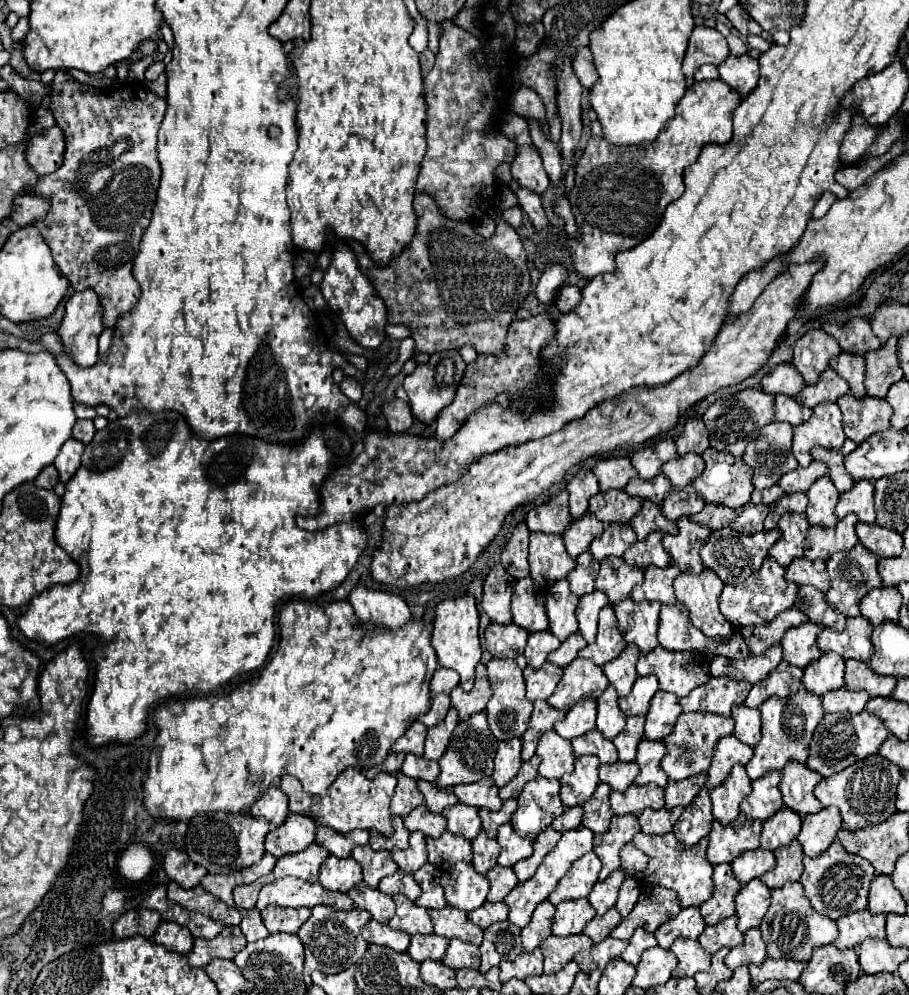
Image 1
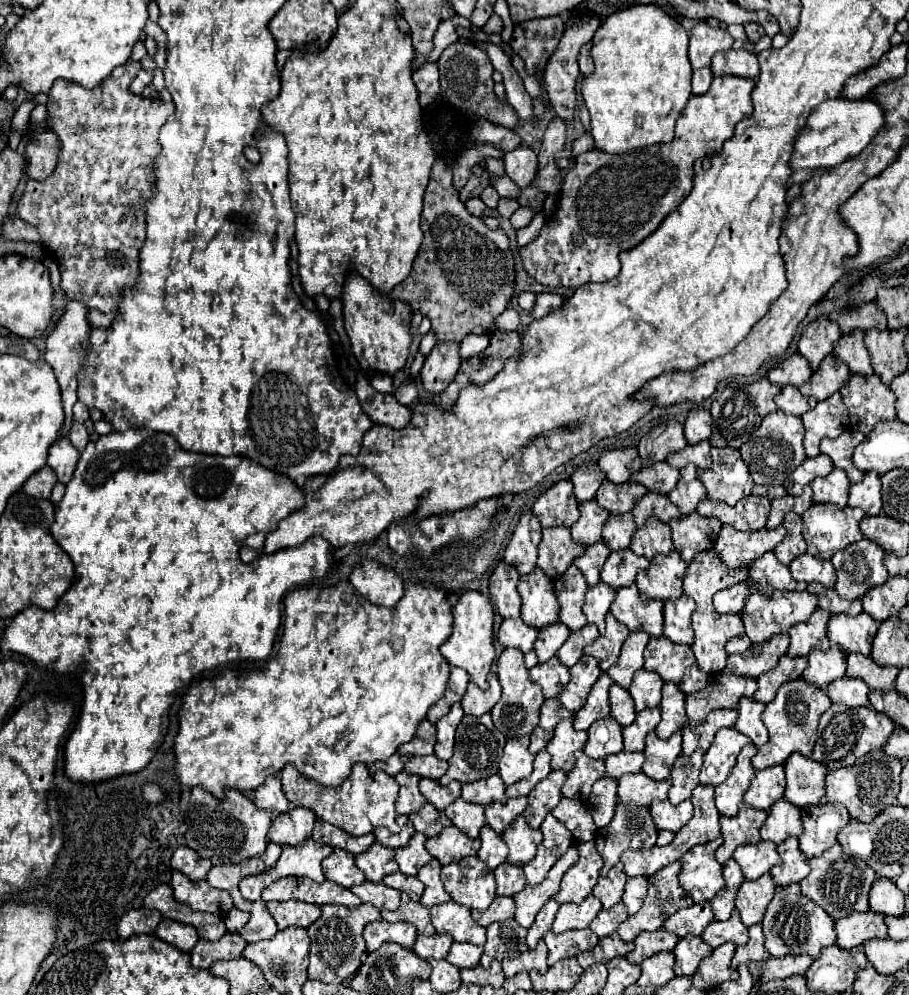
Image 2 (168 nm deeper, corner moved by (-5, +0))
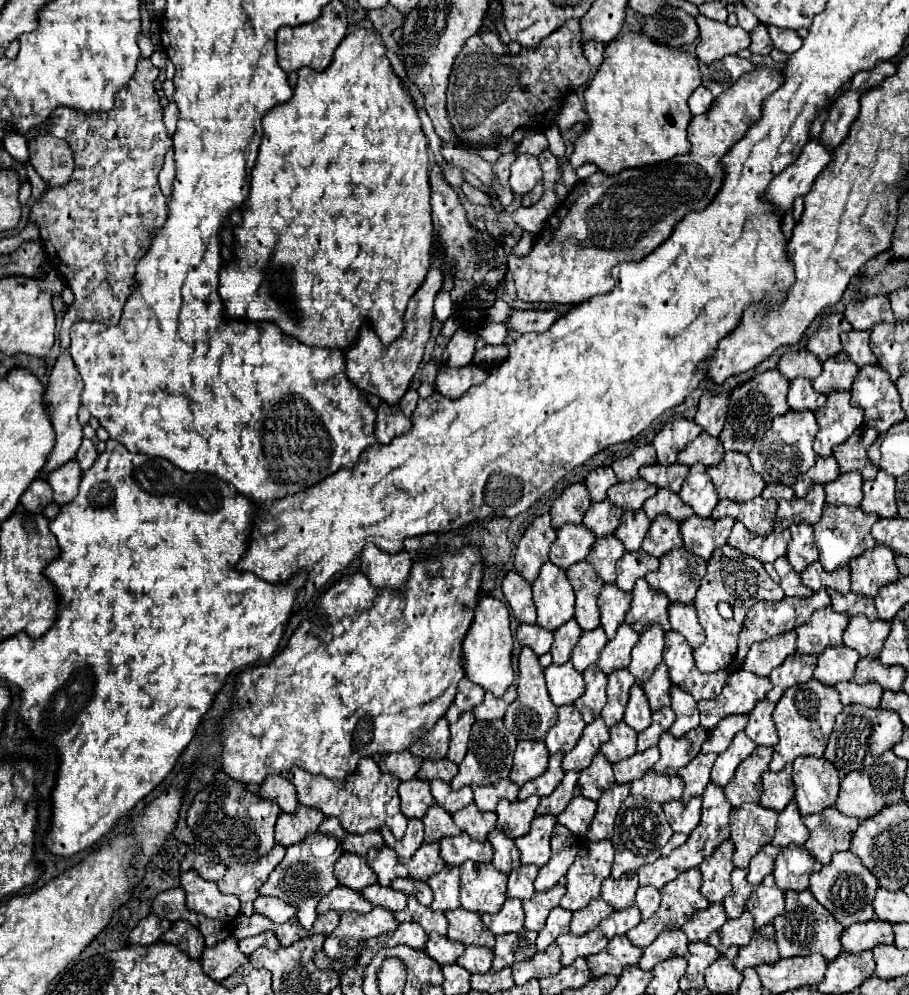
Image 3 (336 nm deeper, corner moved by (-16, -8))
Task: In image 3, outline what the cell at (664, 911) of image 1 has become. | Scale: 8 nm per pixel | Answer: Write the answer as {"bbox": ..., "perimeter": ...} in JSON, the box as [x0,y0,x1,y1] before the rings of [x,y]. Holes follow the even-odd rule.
{"bbox":[628,868,710,948],"perimeter":[[[690,868],[686,872],[682,872],[674,882],[668,882],[662,890],[662,904],[658,908],[658,912],[654,916],[650,916],[648,920],[642,920],[636,928],[628,930],[628,940],[634,944],[634,946],[640,946],[640,948],[646,948],[650,946],[660,932],[664,930],[676,930],[680,928],[684,922],[688,922],[688,918],[692,918],[696,914],[696,910],[704,910],[710,906],[710,902],[700,894],[700,868]]]}

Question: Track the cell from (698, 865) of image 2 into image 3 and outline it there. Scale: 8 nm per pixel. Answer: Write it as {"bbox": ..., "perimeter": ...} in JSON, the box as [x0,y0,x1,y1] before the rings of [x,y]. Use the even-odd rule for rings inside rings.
{"bbox":[700,840,734,904],"perimeter":[[[726,840],[724,844],[720,844],[714,850],[712,856],[708,856],[700,864],[702,894],[706,896],[706,900],[710,904],[722,902],[732,892],[732,884],[730,884],[730,874],[734,870],[732,854],[734,854],[734,844],[730,840]]]}

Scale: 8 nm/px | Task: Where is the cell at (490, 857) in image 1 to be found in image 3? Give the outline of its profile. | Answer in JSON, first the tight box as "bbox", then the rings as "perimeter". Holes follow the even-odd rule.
{"bbox":[488,830,522,874],"perimeter":[[[492,830],[488,834],[488,842],[494,846],[494,860],[492,864],[496,866],[496,870],[510,874],[512,870],[516,870],[522,862],[520,862],[520,852],[514,844],[512,838],[508,838],[502,830]]]}

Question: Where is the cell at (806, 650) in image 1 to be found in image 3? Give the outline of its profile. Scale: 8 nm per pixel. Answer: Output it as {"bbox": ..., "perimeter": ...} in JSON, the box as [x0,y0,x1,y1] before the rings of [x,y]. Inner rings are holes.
{"bbox":[796,606,850,654],"perimeter":[[[830,606],[820,608],[812,614],[810,622],[800,626],[796,648],[800,654],[820,654],[828,646],[840,646],[842,634],[848,626],[850,616],[834,612]]]}

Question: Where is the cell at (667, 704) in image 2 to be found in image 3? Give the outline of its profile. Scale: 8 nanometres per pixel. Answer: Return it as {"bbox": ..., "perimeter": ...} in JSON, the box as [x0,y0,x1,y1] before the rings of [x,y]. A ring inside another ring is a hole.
{"bbox":[670,686,698,738],"perimeter":[[[678,686],[670,688],[670,698],[672,698],[672,710],[676,712],[676,722],[670,728],[670,734],[680,738],[684,736],[688,730],[698,726],[698,710],[696,710],[696,700],[684,692]]]}

